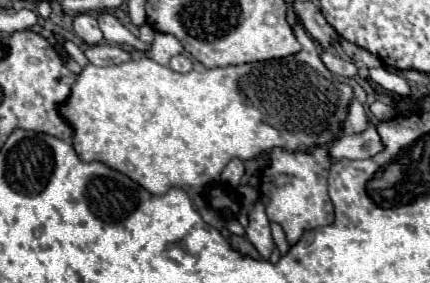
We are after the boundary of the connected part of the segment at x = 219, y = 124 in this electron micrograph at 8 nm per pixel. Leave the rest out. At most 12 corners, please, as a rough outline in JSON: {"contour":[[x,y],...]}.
{"contour":[[313,39],[177,73],[83,67],[81,161],[163,195],[343,137],[353,89]]}

